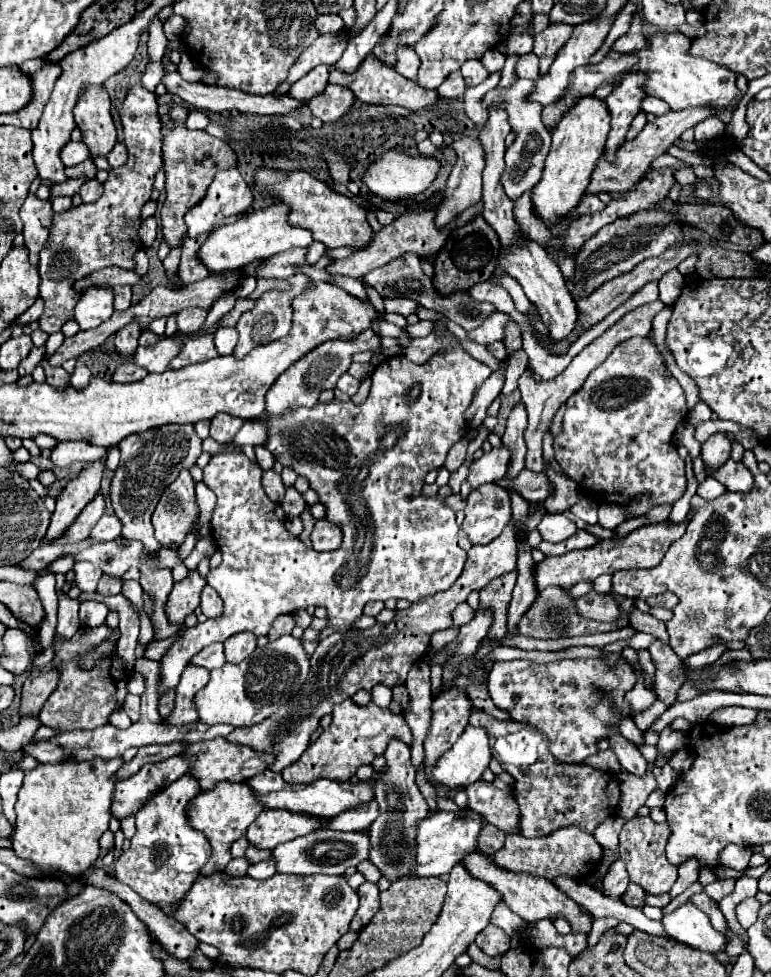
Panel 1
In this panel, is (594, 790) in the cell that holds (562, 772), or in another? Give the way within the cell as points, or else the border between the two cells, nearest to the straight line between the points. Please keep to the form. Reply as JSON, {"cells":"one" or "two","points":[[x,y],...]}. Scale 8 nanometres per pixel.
{"cells":"one","points":[[580,777]]}

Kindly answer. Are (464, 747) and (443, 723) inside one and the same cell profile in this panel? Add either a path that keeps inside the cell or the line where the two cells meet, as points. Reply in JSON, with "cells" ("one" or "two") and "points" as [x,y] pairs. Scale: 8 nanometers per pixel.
{"cells":"two","points":[[432,771],[440,757],[454,746],[454,743],[460,738],[460,735],[463,735],[464,729],[469,724]]}

